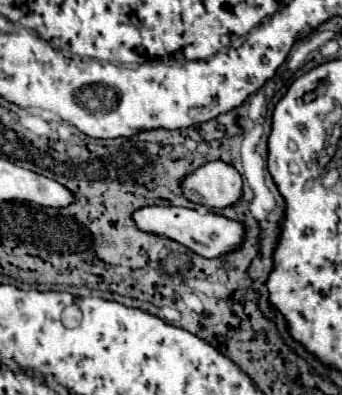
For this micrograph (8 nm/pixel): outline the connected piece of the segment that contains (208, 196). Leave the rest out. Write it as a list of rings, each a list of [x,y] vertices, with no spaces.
[[[221,160],[205,162],[181,180],[181,188],[187,200],[207,208],[231,206],[241,196],[241,186],[241,174],[231,164]]]

